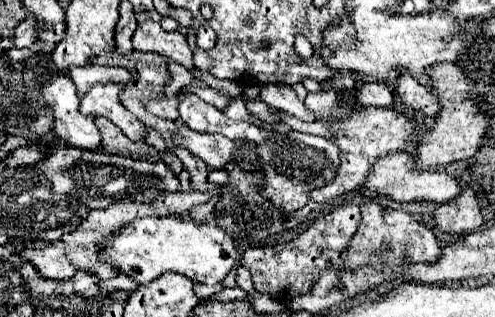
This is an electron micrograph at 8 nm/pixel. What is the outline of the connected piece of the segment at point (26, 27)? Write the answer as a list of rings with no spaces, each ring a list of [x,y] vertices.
[[[34,16],[24,18],[18,26],[16,26],[16,48],[30,48],[36,38],[40,34],[40,26],[38,20]]]

